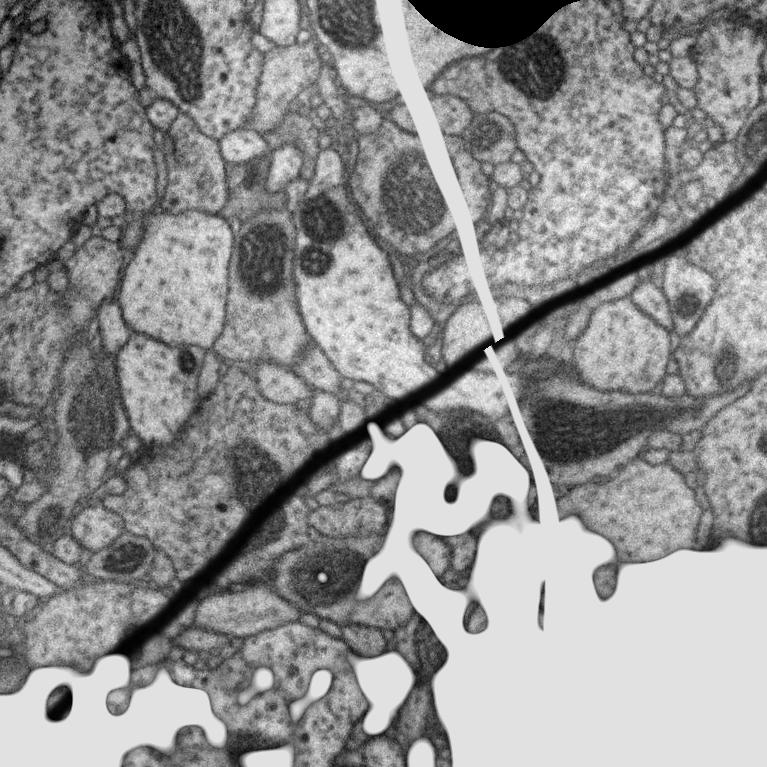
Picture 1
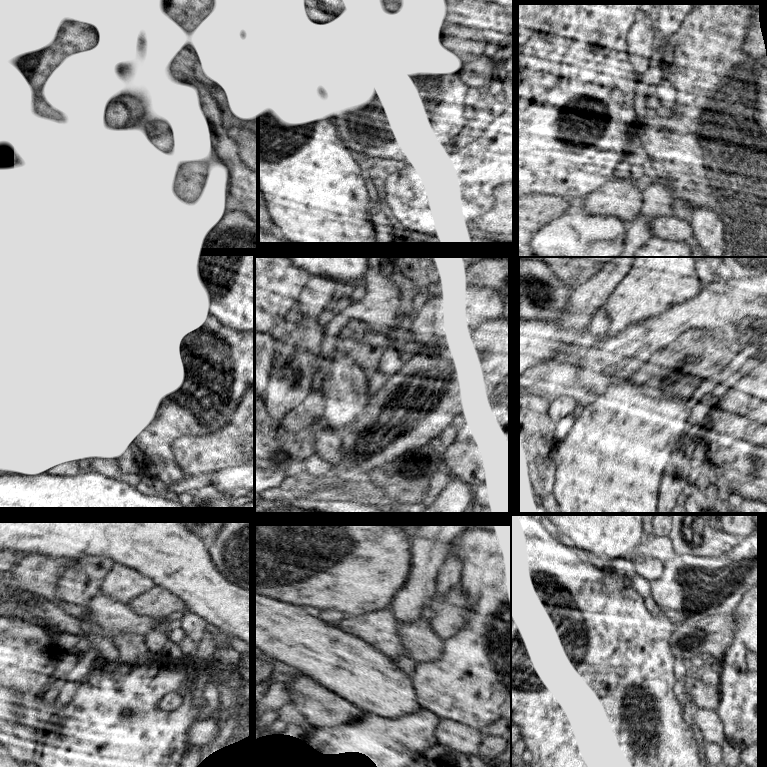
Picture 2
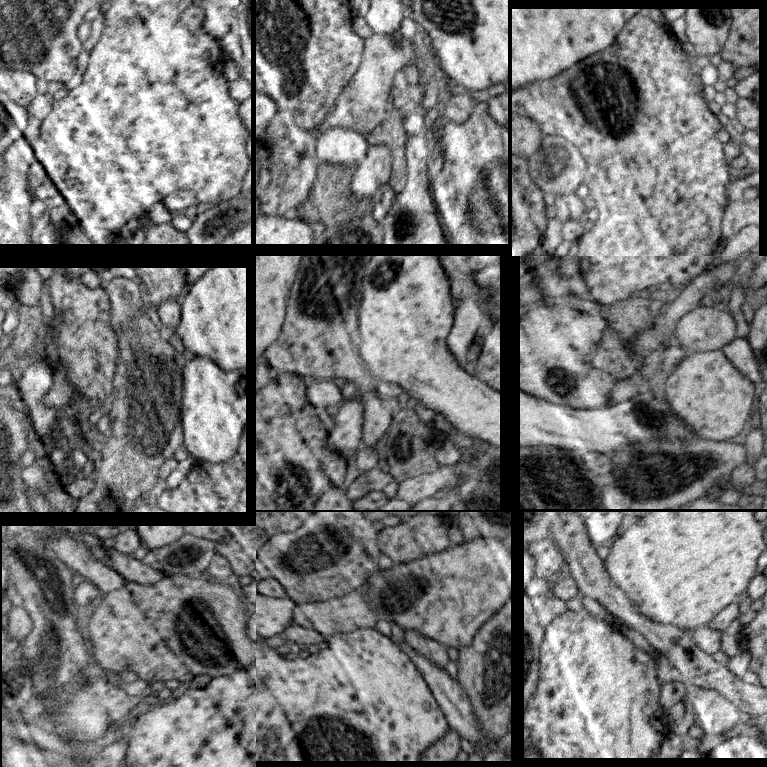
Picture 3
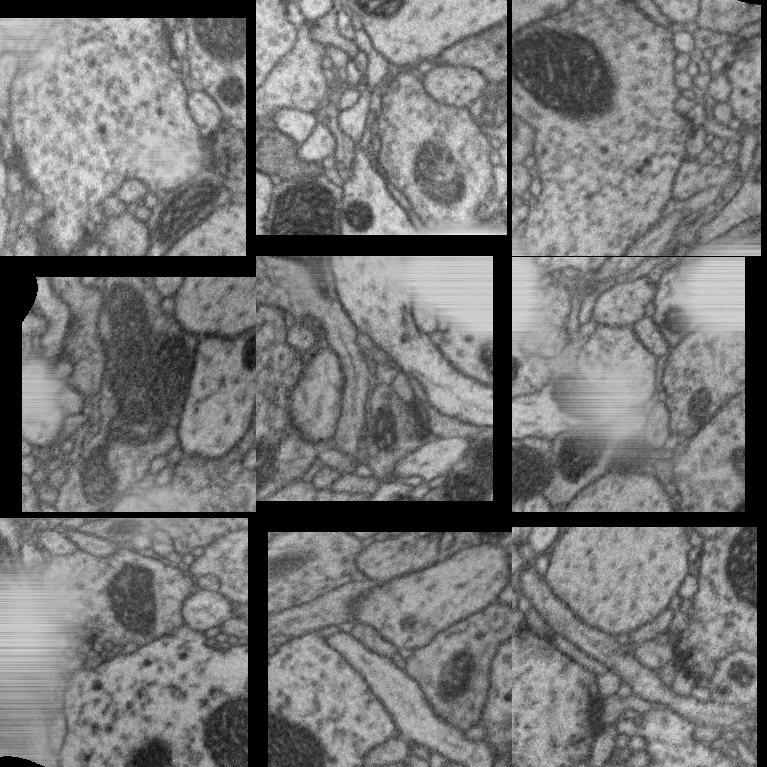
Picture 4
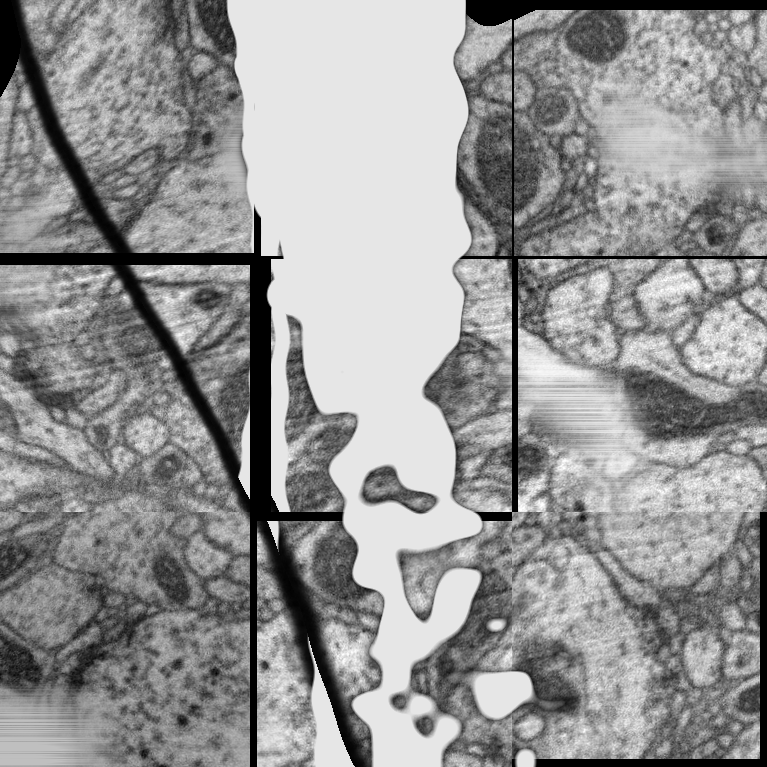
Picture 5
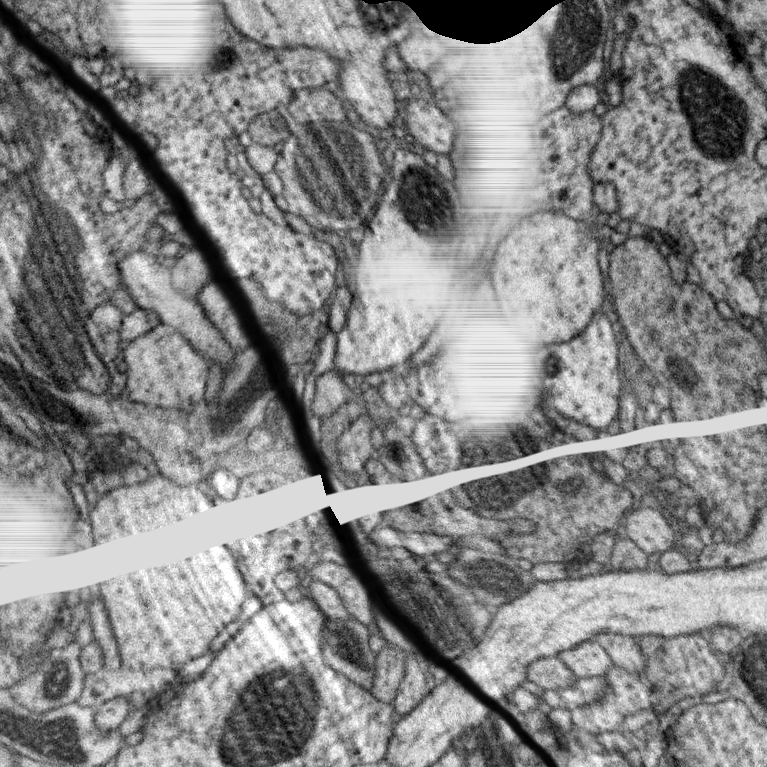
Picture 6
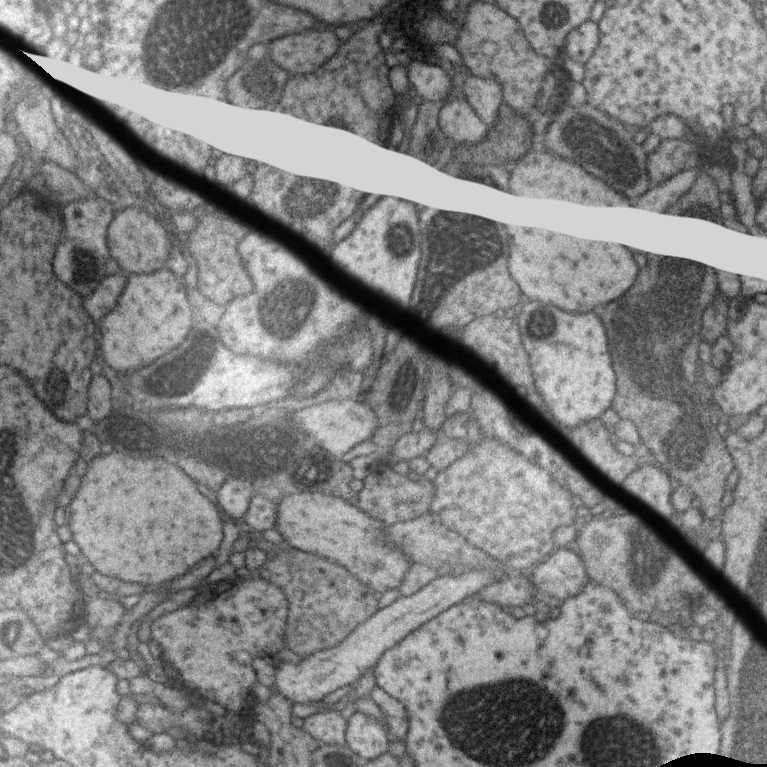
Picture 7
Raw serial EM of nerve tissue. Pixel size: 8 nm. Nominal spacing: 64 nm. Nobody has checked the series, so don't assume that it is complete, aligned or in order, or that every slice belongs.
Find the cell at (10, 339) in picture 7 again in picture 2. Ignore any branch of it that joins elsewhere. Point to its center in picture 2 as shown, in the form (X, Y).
(738, 155)

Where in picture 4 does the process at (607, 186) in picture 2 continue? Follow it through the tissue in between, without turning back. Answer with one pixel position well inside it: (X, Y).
(618, 305)

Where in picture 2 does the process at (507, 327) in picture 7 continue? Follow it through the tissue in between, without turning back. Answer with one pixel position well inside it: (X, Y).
(199, 376)

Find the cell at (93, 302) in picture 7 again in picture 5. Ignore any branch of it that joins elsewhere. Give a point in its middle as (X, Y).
(758, 300)

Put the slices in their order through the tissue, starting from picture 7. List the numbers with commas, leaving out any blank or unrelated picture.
7, 4, 3, 1, 5, 6, 2

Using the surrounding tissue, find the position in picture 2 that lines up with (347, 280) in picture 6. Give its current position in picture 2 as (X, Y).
(377, 200)

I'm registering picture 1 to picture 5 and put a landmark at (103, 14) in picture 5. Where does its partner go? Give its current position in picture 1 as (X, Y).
(45, 43)

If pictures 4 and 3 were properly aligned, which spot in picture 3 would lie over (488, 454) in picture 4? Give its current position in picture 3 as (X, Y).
(538, 475)

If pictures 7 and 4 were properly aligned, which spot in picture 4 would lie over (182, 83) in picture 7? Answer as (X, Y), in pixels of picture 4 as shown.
(586, 131)

